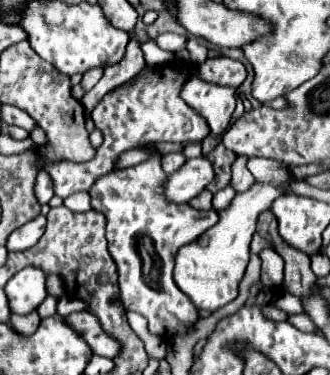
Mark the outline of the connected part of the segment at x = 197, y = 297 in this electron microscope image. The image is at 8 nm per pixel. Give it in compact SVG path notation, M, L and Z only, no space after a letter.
M249 158L247 168L255 176L255 184L249 190L237 194L227 208L219 210L219 222L195 242L181 246L175 256L175 284L179 286L179 290L183 290L183 294L189 296L189 300L197 308L207 312L215 312L237 298L239 282L249 262L249 242L255 232L257 218L263 210L271 208L275 198L285 194L287 184L295 182L287 166L277 160Z

